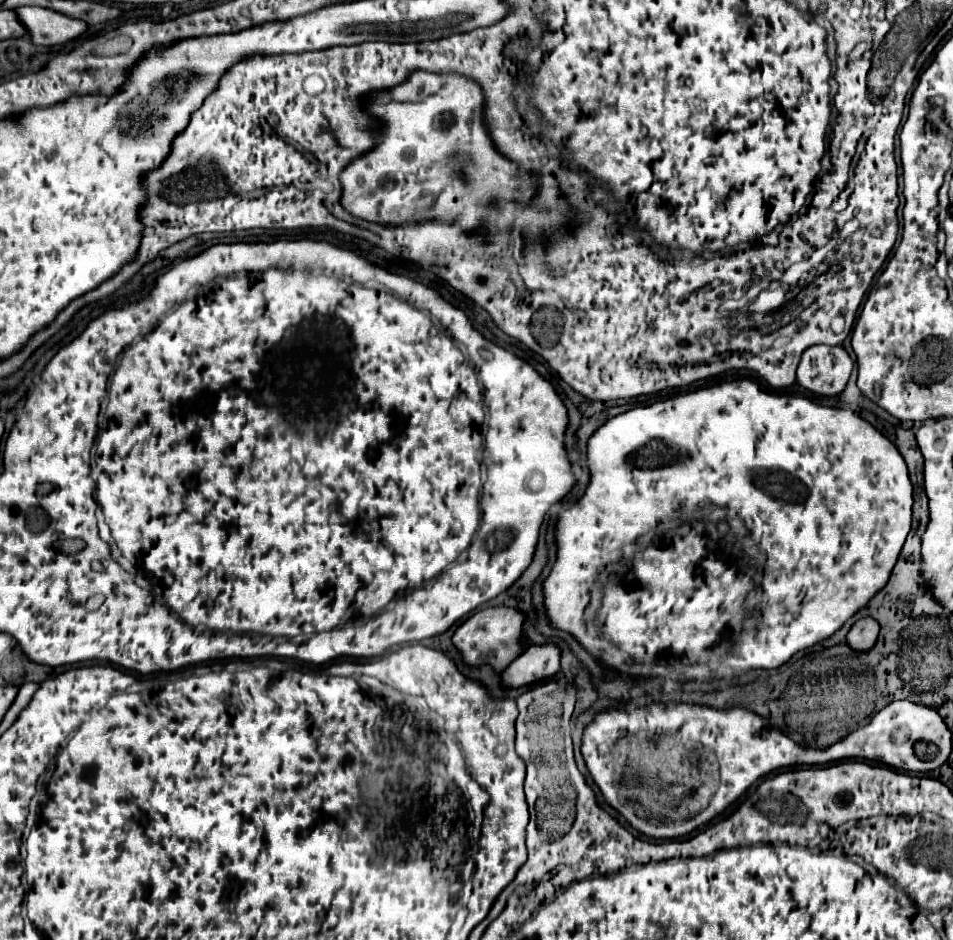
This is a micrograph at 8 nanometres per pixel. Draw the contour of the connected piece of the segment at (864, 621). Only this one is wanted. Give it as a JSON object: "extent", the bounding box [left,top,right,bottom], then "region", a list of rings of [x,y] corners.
{"extent":[848,618,880,650],"region":[[[860,618],[848,632],[848,644],[854,650],[870,650],[878,638],[880,624],[874,618]]]}

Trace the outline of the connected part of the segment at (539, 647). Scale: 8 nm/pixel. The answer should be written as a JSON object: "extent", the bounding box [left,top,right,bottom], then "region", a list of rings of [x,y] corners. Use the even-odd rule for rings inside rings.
{"extent":[504,644,560,686],"region":[[[532,644],[520,654],[504,672],[504,686],[528,686],[542,678],[550,678],[560,670],[560,646],[558,644]]]}

